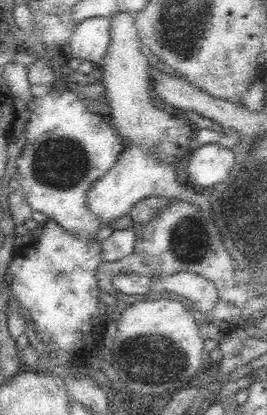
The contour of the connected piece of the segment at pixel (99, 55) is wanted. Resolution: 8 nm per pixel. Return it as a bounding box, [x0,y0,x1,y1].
[66,17,112,65]

